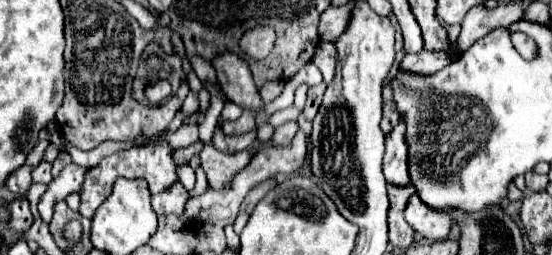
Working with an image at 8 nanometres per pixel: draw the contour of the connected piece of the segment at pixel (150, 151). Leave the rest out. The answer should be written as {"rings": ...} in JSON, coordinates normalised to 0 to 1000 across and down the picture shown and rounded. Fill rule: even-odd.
{"rings":[[[297,541],[283,549],[279,565],[264,565],[264,573],[250,576],[241,573],[234,588],[221,588],[221,596],[199,604],[178,651],[170,651],[170,659],[163,659],[156,675],[156,698],[152,698],[152,722],[149,722],[149,745],[145,745],[145,816],[141,816],[141,831],[149,847],[156,847],[156,855],[167,855],[170,831],[178,824],[178,808],[199,769],[203,722],[207,722],[207,706],[214,690],[230,702],[261,702],[268,714],[272,753],[279,761],[279,737],[297,737],[301,722],[308,737],[308,729],[315,729],[322,714],[319,659],[322,659],[322,635],[315,627],[315,580]],[[312,682],[315,682],[315,722],[308,722],[308,690]],[[286,722],[293,722],[293,729],[286,729]]]}

